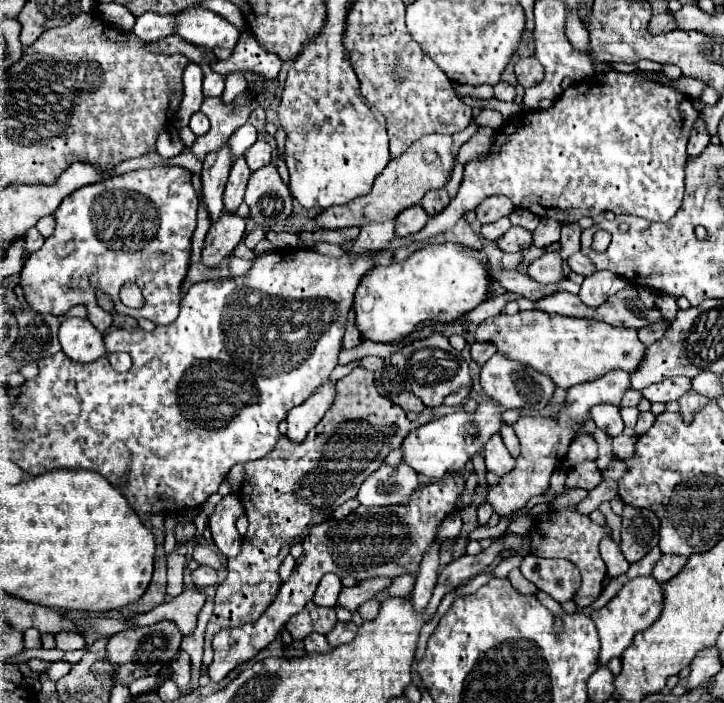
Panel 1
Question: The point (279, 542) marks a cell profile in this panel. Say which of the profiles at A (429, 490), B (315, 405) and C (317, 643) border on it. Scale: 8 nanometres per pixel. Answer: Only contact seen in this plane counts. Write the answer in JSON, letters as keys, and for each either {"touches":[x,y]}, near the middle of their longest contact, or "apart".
{"A":{"touches":[240,626]},"B":{"touches":[316,423]},"C":"apart"}

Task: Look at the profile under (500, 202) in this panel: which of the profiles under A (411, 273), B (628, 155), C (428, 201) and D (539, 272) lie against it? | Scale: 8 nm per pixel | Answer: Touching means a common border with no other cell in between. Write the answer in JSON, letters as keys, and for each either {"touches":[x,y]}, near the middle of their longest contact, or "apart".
{"A":"apart","B":{"touches":[493,196]},"C":"apart","D":"apart"}

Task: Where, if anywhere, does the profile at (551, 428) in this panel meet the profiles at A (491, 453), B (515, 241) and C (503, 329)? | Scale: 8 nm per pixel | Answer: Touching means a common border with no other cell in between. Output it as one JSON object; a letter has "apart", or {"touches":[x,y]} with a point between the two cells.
{"A":{"touches":[511,470]},"B":"apart","C":{"touches":[599,377]}}

